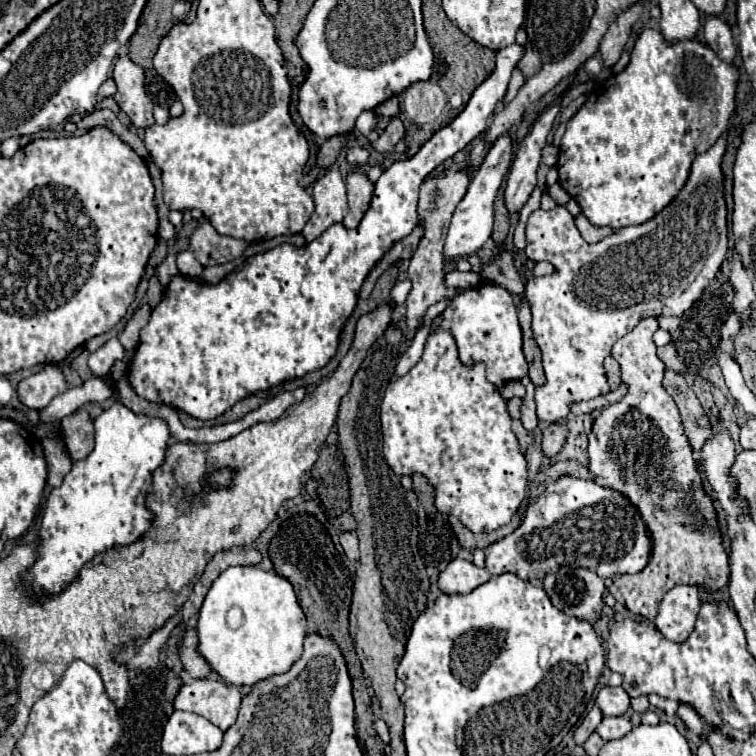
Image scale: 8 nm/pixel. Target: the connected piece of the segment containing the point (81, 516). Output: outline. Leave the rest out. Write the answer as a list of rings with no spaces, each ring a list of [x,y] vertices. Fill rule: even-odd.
[[[115,402],[109,410],[103,410],[95,418],[95,448],[93,452],[79,462],[73,462],[71,472],[65,476],[59,488],[53,488],[43,510],[41,520],[41,548],[37,562],[27,570],[27,582],[39,594],[61,592],[79,572],[79,568],[91,560],[97,552],[103,552],[115,544],[135,542],[151,524],[151,512],[145,508],[145,496],[151,488],[153,470],[163,464],[165,448],[171,438],[169,424],[157,416],[135,414],[125,408],[121,402]]]

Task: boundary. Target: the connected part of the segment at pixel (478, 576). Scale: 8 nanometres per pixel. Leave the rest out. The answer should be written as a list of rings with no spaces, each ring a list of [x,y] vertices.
[[[455,558],[439,574],[439,588],[445,594],[469,594],[489,578],[491,574],[485,568],[479,568],[463,558]]]

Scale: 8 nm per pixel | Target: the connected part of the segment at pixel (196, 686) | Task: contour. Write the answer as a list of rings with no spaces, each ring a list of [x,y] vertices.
[[[195,680],[193,684],[185,684],[181,686],[177,698],[175,698],[175,710],[187,710],[187,712],[195,712],[201,714],[203,718],[207,718],[211,724],[215,724],[217,728],[221,728],[223,732],[235,724],[239,708],[241,708],[241,700],[243,694],[239,688],[225,684],[225,682],[217,682],[217,680]]]

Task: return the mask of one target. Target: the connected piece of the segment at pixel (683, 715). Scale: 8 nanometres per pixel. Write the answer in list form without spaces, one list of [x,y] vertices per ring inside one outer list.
[[[685,704],[680,705],[676,714],[695,735],[701,737],[704,734],[704,725],[699,716],[690,706]]]

